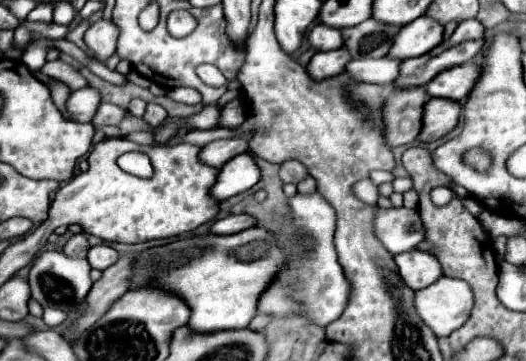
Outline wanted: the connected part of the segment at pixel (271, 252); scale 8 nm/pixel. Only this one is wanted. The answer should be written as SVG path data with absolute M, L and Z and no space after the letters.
M251 227L233 235L203 235L181 239L135 255L133 287L155 281L175 291L191 307L189 327L193 331L243 329L257 315L259 297L283 269L283 251L275 245L273 231Z

